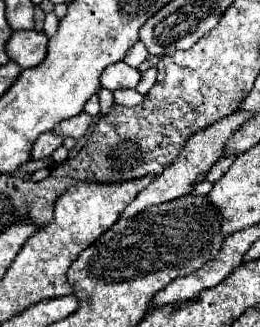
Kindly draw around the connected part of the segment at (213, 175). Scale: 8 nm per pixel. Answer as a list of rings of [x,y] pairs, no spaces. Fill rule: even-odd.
[[[232,154],[230,156],[223,157],[220,159],[209,171],[205,180],[207,181],[217,181],[221,178],[221,176],[230,168],[233,164],[237,155]]]

